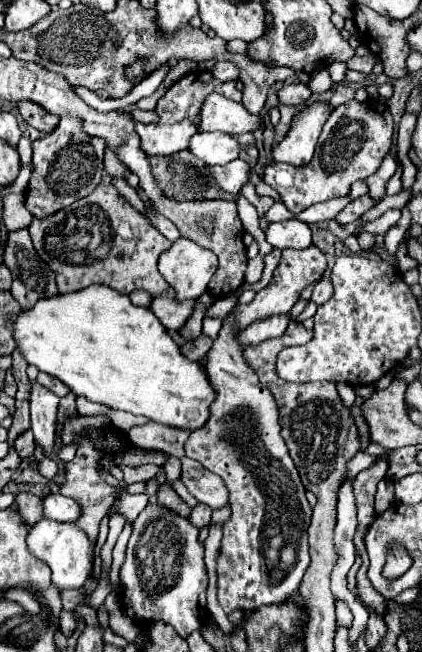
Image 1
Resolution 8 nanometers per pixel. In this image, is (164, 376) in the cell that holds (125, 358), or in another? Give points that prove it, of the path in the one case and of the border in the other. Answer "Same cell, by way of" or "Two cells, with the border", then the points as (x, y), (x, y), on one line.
Same cell, by way of (145, 367)

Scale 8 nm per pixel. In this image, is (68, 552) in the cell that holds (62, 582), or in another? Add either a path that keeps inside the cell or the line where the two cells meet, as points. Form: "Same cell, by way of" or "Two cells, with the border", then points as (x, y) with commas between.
Same cell, by way of (59, 575)

